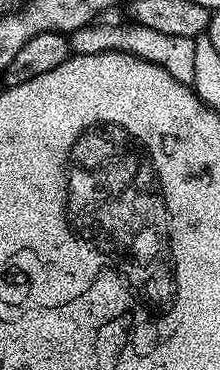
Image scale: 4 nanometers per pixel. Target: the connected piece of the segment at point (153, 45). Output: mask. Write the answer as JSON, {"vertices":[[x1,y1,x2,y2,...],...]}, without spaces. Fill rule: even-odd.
{"vertices":[[92,24,80,28,70,35,70,49,74,55,97,54,105,52,130,53,143,61,155,64,176,81,192,85,195,74,195,44,194,39,182,38,178,35,160,34,138,24,131,26,113,26,111,24]]}

